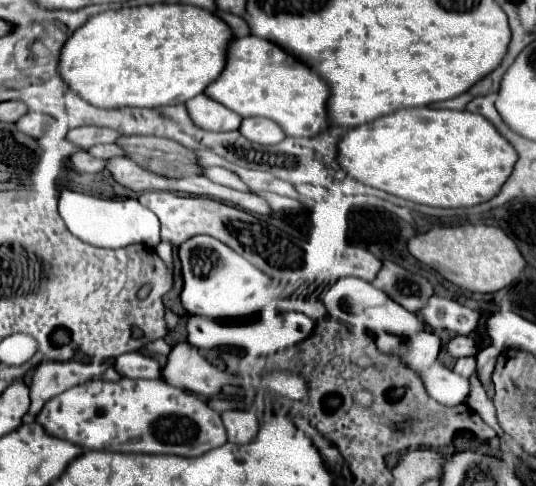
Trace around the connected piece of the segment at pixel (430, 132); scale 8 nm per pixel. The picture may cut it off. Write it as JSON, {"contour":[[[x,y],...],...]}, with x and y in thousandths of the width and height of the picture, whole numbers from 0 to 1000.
{"contour":[[[756,222],[651,267],[632,292],[632,337],[655,366],[756,412],[819,428],[871,428],[916,412],[953,362],[965,325],[961,305],[924,267],[924,259],[897,235],[875,226]]]}

